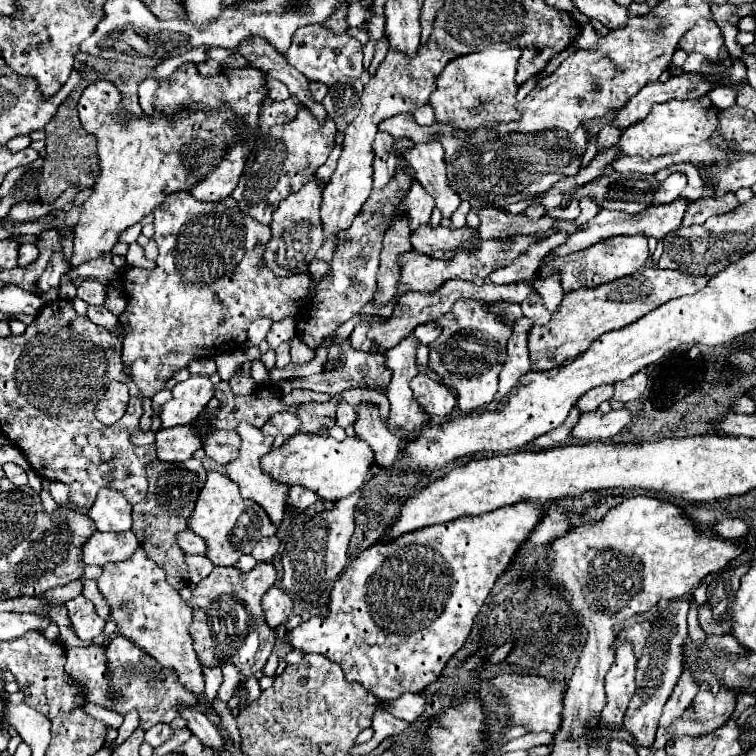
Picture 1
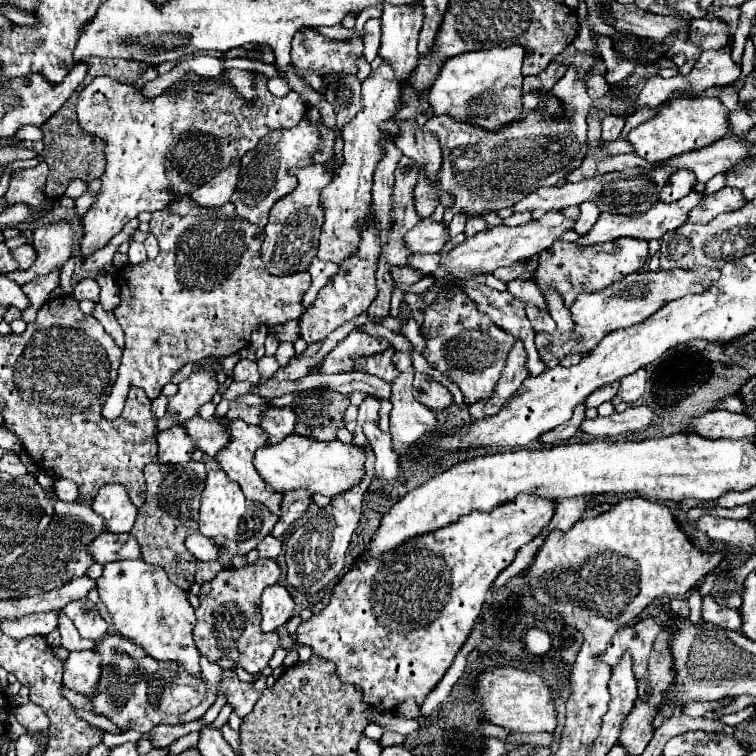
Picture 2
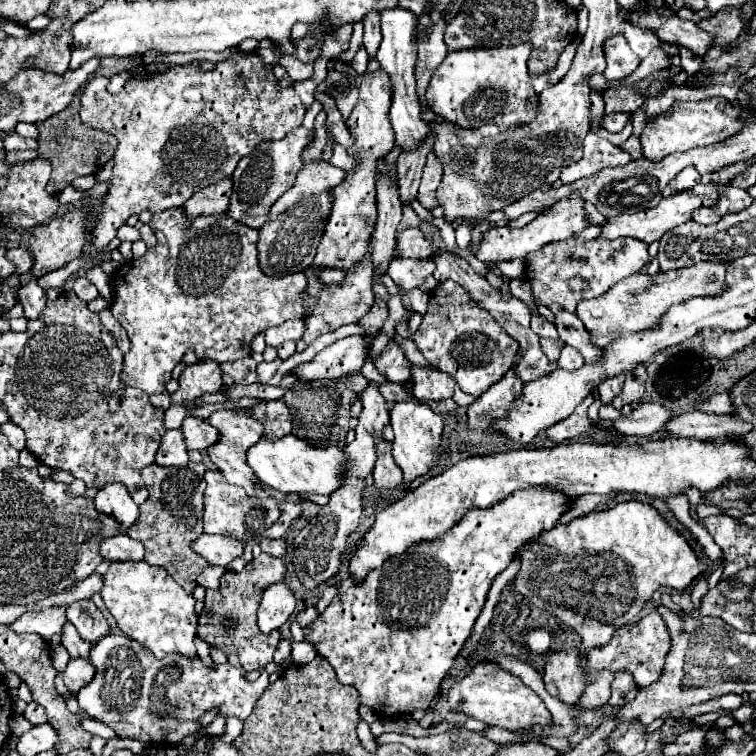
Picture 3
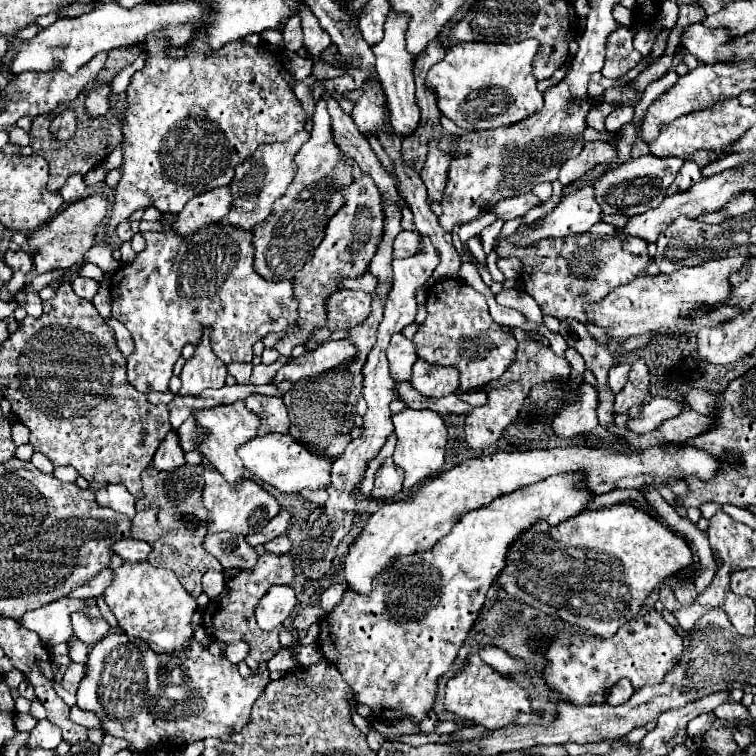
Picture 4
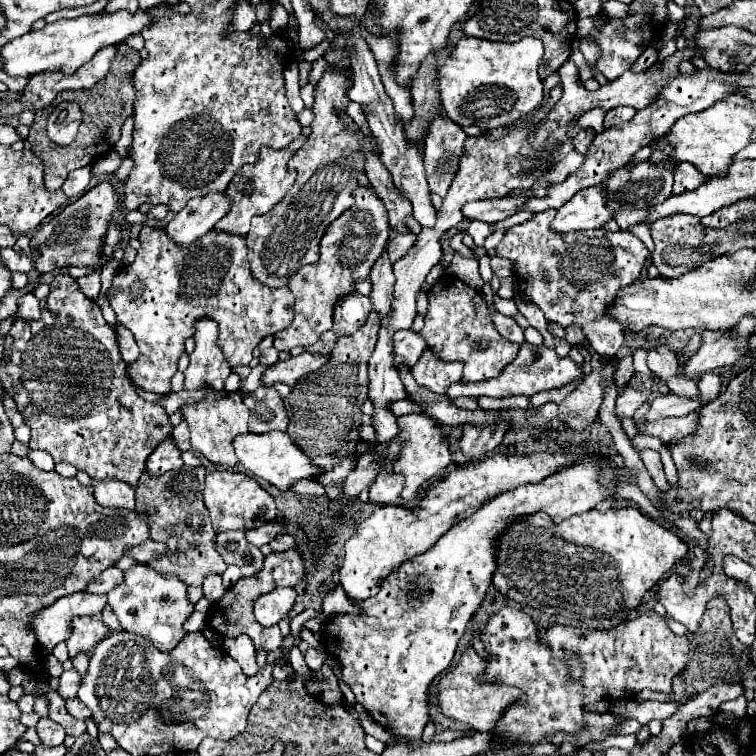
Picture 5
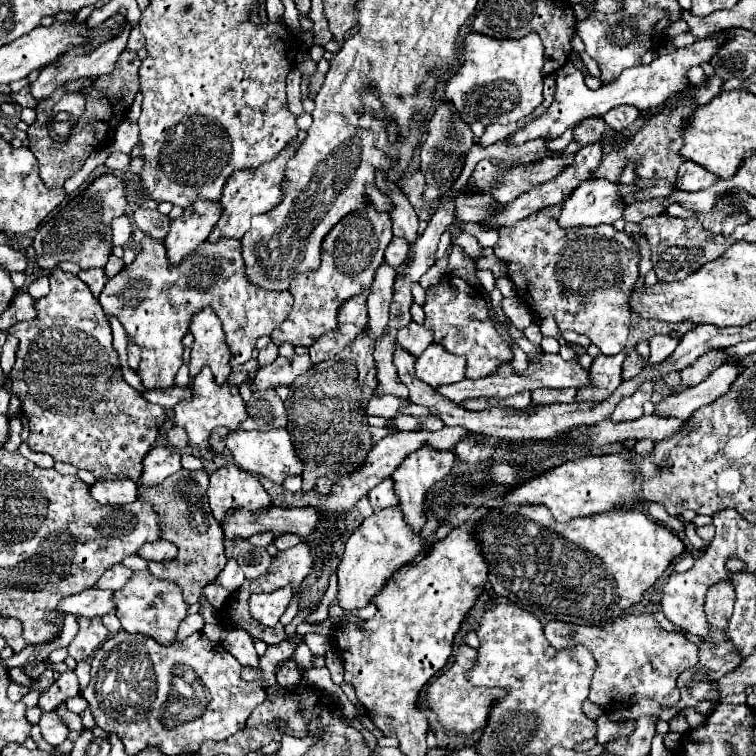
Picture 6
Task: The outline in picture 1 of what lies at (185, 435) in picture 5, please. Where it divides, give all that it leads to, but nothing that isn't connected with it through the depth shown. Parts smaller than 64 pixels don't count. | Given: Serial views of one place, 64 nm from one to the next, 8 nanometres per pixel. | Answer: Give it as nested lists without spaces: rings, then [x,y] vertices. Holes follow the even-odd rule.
[[[210,426],[210,432],[204,438],[204,450],[218,464],[228,464],[240,450],[240,434],[236,430],[216,430]]]

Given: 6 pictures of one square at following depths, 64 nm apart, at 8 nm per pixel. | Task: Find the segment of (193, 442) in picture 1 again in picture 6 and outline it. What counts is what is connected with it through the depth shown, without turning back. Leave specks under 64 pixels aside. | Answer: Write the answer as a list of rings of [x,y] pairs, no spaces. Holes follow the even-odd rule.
[[[154,446],[144,458],[144,470],[142,470],[140,484],[144,486],[160,484],[166,476],[178,472],[180,468],[182,468],[180,454],[174,448],[170,450],[170,446]]]

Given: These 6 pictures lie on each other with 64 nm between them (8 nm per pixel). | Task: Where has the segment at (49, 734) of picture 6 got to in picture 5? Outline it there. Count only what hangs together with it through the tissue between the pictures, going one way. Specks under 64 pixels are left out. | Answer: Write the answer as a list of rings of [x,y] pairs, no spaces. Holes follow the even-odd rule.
[[[40,718],[40,722],[36,724],[36,732],[44,746],[60,746],[66,738],[64,728],[60,728],[60,724],[52,722],[50,718]]]

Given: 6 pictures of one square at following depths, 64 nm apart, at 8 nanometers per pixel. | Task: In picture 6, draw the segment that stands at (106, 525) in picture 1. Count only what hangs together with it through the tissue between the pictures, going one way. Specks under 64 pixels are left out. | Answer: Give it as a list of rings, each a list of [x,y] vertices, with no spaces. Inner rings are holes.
[[[128,478],[98,480],[96,484],[90,486],[90,490],[92,490],[92,498],[98,500],[100,504],[124,506],[136,502],[136,484]]]

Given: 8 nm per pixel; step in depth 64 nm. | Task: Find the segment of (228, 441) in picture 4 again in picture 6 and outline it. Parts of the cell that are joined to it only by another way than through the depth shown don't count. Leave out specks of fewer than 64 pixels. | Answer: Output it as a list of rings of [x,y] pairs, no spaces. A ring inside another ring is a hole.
[[[206,366],[194,380],[192,380],[192,390],[194,390],[194,398],[190,402],[180,402],[176,404],[174,412],[174,424],[178,426],[184,426],[188,436],[190,436],[190,444],[192,446],[200,446],[200,448],[206,448],[206,450],[212,450],[210,448],[210,436],[212,436],[212,430],[218,428],[218,426],[224,426],[228,428],[230,432],[234,430],[240,430],[240,424],[246,420],[246,404],[238,392],[236,386],[218,386],[214,382],[214,376],[210,372],[210,368]]]

